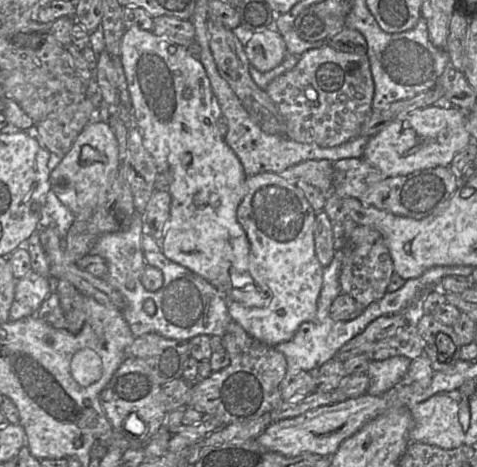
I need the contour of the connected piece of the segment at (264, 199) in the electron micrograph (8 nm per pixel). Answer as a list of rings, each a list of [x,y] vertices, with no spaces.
[[[262,172],[246,178],[246,193],[237,208],[237,220],[264,271],[272,299],[267,307],[245,307],[233,300],[227,300],[227,307],[232,320],[268,346],[291,340],[302,323],[316,317],[324,267],[315,253],[315,216],[316,211],[303,192],[286,174]]]

